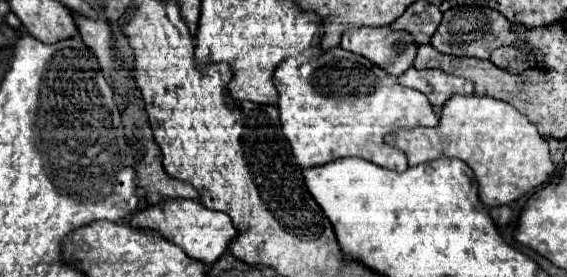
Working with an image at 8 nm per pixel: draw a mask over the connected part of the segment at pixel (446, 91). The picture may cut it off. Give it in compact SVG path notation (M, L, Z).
M408 68L398 78L398 82L424 92L428 96L428 100L432 104L436 104L436 108L442 108L446 104L446 100L454 94L474 94L474 84L470 80L458 78L458 76L448 76L446 72L428 70L428 68L426 70Z

